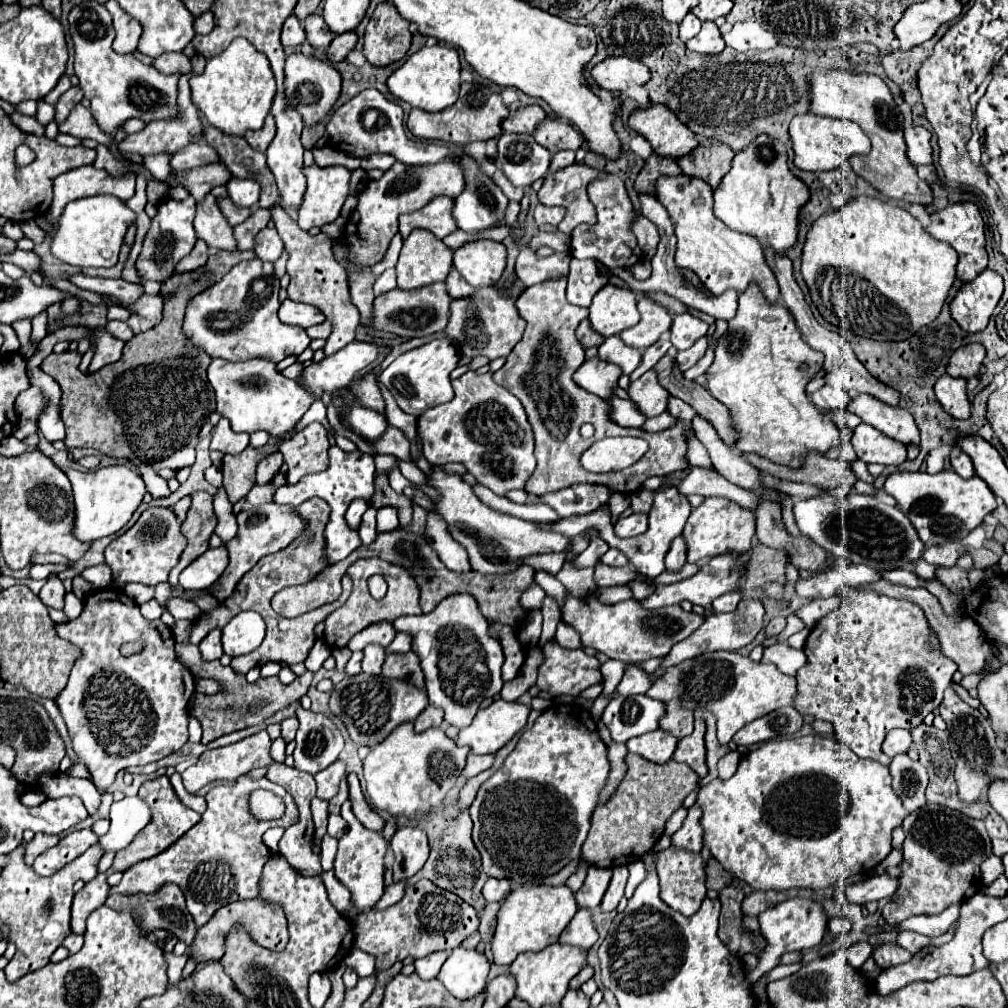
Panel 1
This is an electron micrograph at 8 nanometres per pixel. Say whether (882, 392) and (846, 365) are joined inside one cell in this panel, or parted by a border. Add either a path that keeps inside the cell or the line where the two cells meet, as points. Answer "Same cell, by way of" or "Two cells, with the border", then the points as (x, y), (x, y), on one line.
Same cell, by way of (865, 375)

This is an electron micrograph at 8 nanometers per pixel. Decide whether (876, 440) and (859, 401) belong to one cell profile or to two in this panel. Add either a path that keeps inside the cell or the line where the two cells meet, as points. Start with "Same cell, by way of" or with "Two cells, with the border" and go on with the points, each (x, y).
Two cells, with the border (863, 422), (875, 427), (878, 431), (882, 431), (890, 439), (902, 442), (902, 445), (907, 446)

